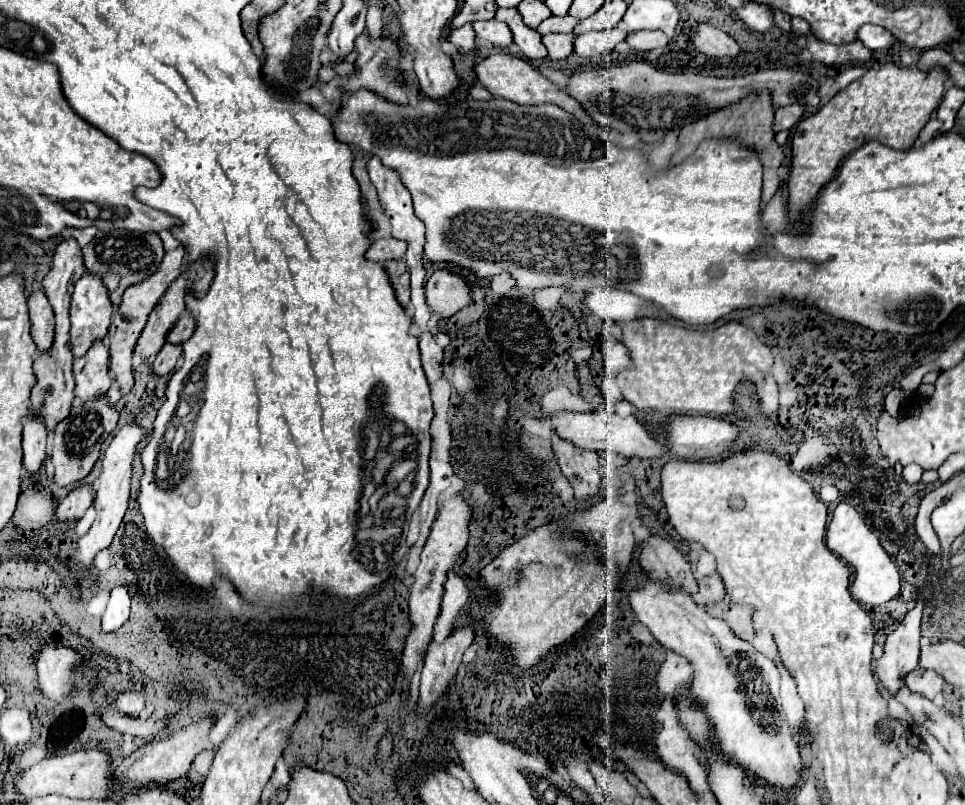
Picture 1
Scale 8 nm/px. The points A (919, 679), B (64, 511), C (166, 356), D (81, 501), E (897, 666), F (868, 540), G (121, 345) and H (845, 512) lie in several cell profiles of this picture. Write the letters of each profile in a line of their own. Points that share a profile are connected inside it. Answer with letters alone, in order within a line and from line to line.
A
B D
C
E
F H
G

